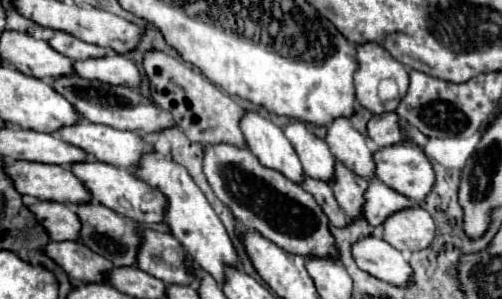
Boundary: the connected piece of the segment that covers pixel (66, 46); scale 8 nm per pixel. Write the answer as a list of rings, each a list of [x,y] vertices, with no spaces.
[[[55,30],[53,38],[49,40],[49,46],[51,46],[55,52],[59,52],[59,54],[71,58],[71,60],[101,58],[101,56],[107,54],[105,48],[95,46],[95,44],[87,44],[87,42],[75,38],[75,36],[67,34],[67,32],[61,32],[61,30]]]

